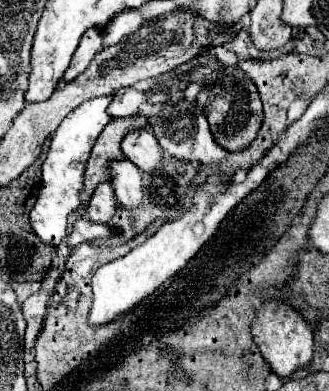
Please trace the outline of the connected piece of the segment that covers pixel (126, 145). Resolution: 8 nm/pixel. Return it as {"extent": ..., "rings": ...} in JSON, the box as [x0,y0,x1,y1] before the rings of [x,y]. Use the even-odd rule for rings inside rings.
{"extent":[121,128,163,172],"rings":[[[133,128],[121,142],[121,150],[127,160],[131,160],[137,168],[151,172],[153,168],[161,166],[163,152],[157,144],[155,136],[147,128]]]}

